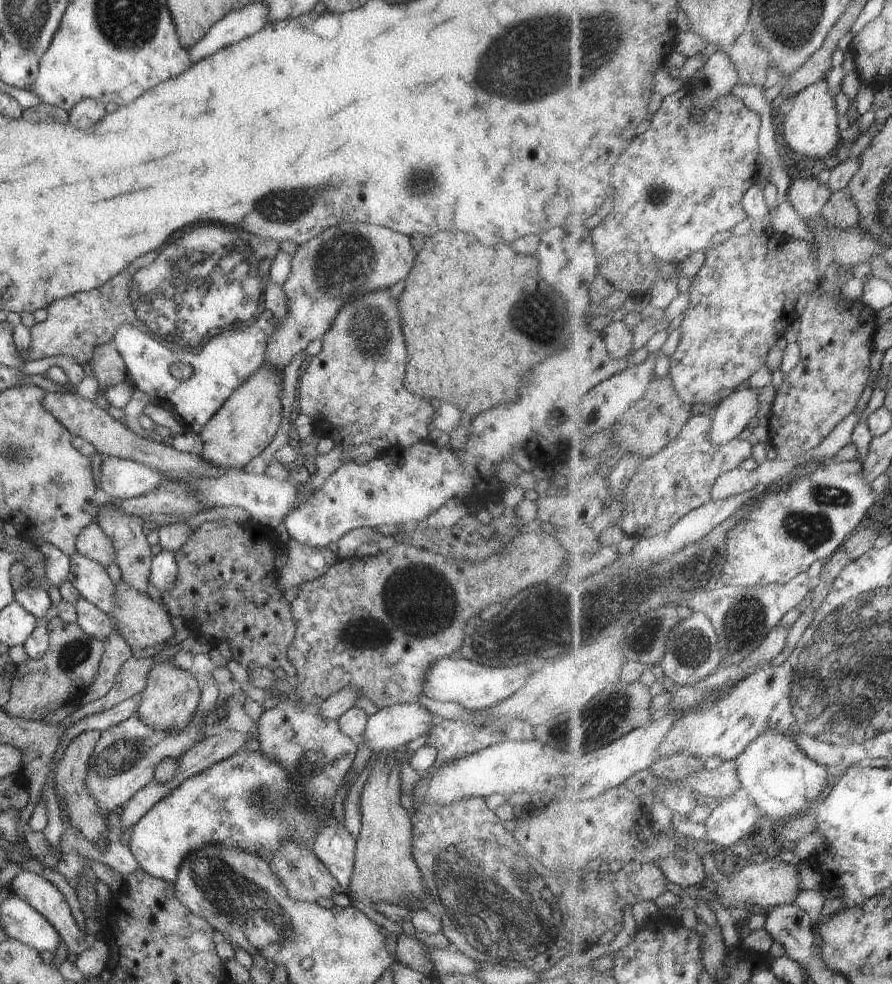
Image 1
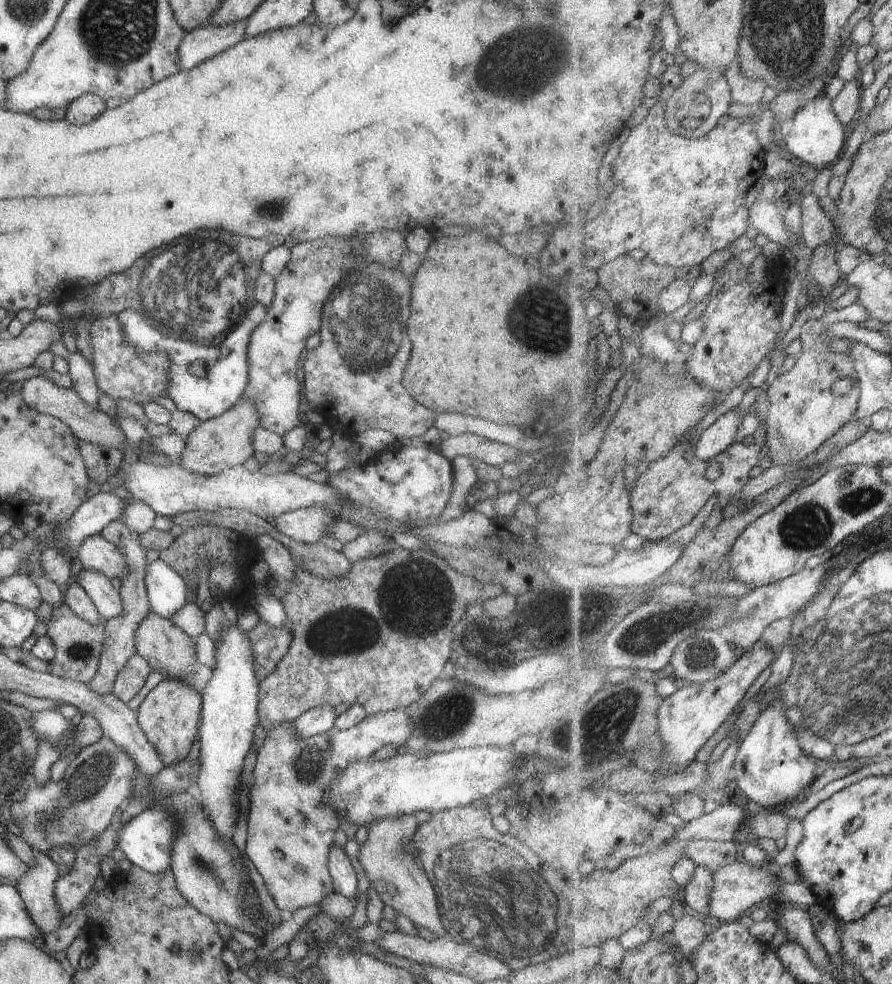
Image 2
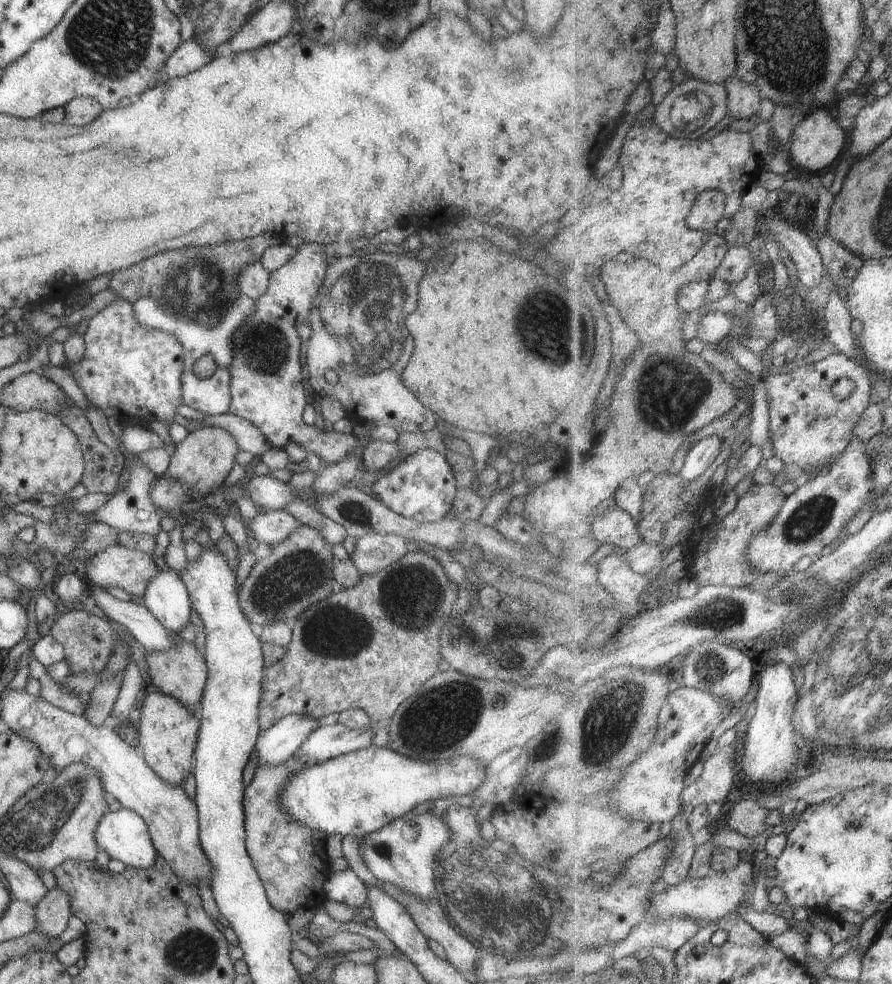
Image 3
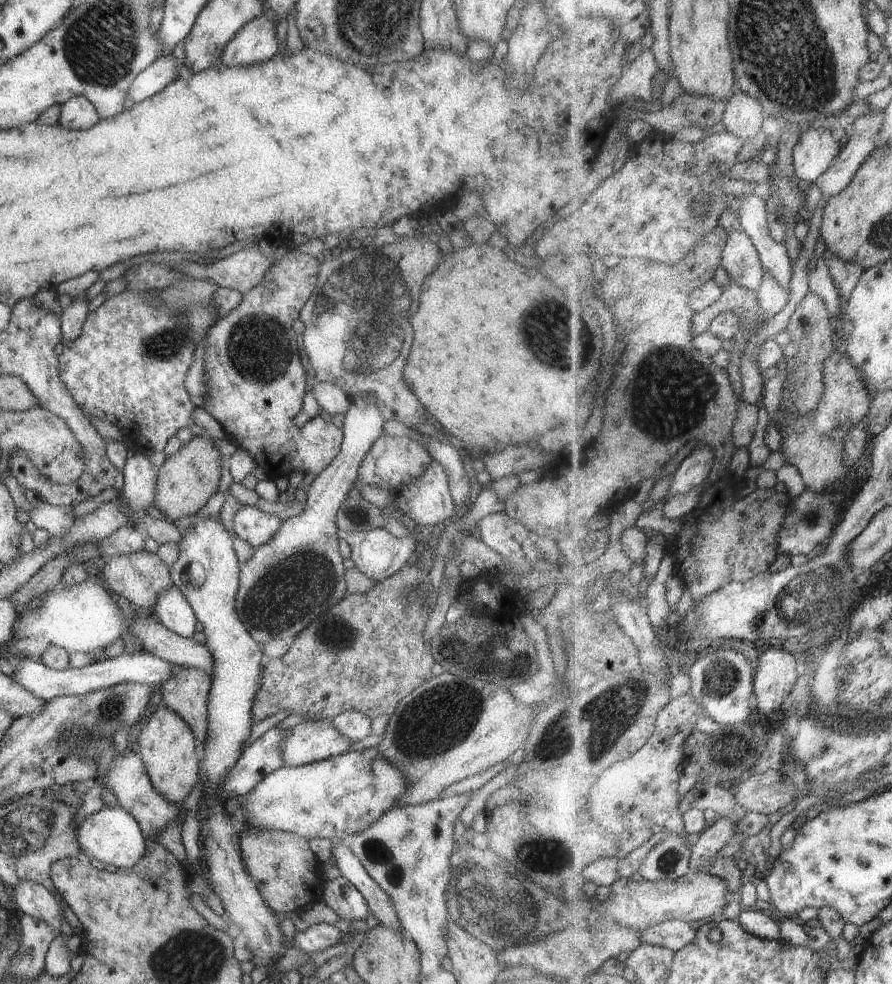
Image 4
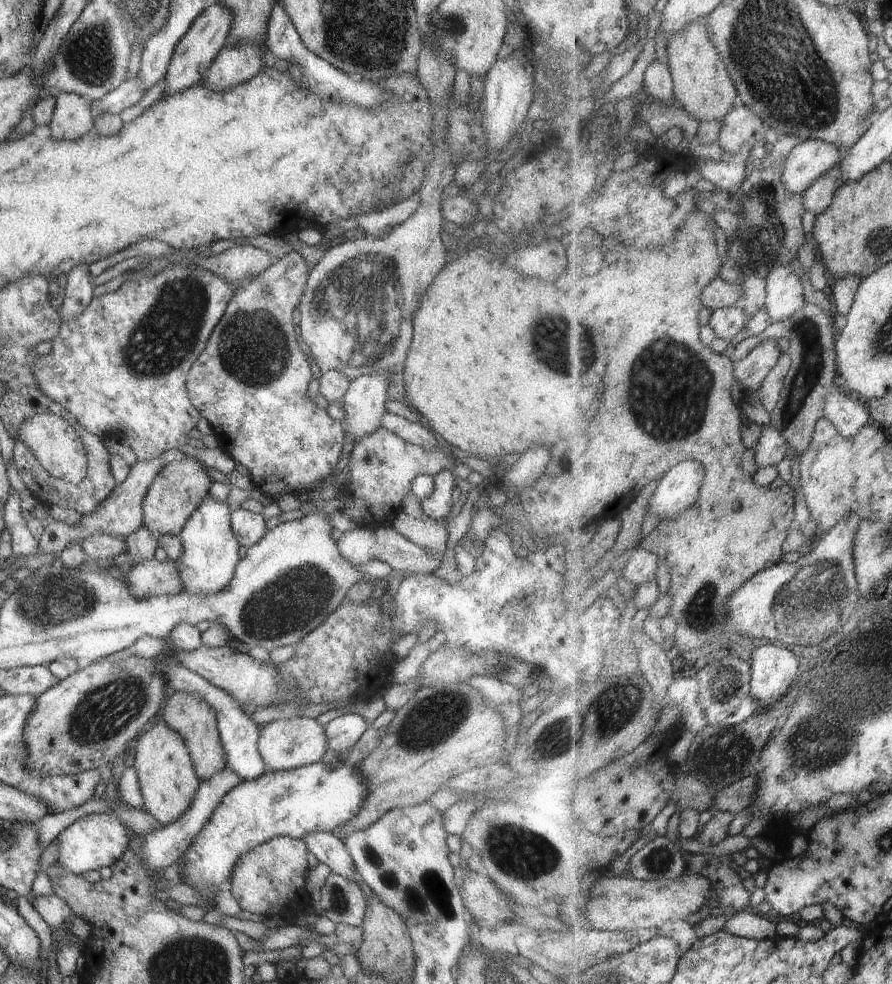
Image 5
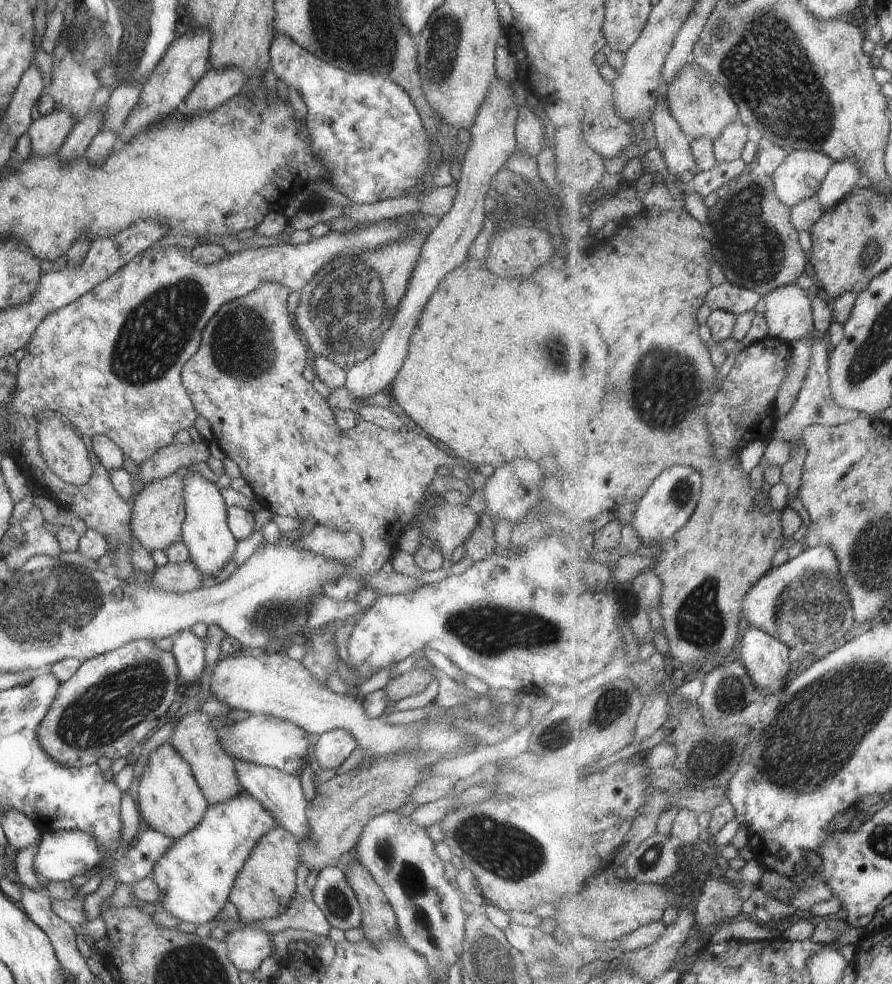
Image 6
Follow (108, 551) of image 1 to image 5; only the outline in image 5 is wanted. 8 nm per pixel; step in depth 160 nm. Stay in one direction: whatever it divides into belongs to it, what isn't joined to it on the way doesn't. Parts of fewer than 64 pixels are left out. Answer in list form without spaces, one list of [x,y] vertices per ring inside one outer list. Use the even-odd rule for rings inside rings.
[[[167,558],[158,561],[142,559],[132,565],[124,565],[127,574],[127,586],[130,593],[140,599],[174,595],[182,590],[182,582],[174,562]]]

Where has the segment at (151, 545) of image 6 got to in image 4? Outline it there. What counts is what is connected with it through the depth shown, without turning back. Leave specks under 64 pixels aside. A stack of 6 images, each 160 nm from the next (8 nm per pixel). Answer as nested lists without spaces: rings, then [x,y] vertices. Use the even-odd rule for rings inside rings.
[[[193,436],[175,454],[166,457],[159,466],[151,506],[159,510],[163,519],[165,516],[165,520],[170,523],[195,515],[217,492],[221,462],[226,458],[220,455],[209,439],[206,436]]]

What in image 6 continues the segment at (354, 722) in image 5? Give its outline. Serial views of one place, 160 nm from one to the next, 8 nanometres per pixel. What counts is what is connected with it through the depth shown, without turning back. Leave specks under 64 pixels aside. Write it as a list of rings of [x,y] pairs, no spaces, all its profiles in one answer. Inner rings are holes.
[[[341,728],[327,730],[316,737],[313,756],[320,768],[339,767],[357,746],[355,738]]]

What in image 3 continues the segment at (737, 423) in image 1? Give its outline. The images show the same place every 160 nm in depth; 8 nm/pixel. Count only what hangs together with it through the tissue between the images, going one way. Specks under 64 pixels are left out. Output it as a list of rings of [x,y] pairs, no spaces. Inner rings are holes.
[[[710,435],[697,441],[686,454],[685,463],[680,475],[690,483],[694,483],[705,471],[718,463],[721,454],[722,440],[717,435]]]

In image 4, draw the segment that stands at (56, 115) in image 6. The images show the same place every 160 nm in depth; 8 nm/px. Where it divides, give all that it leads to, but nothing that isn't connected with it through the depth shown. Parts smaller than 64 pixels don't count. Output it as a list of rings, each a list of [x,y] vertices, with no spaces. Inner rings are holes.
[[[71,96],[60,105],[57,125],[66,131],[85,131],[98,121],[100,121],[98,114],[85,96]]]

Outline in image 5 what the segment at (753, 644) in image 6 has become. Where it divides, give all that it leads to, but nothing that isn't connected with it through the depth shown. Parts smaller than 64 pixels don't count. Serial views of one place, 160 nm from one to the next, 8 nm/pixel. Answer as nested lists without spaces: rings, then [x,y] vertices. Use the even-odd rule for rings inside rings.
[[[761,642],[752,653],[752,693],[763,706],[772,705],[789,692],[797,680],[799,662],[787,646]],[[785,646],[785,648],[783,648]]]

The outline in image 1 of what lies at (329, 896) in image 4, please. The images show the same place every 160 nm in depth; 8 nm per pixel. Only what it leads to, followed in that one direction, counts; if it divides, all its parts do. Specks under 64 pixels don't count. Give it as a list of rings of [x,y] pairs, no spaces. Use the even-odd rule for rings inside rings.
[[[259,750],[245,751],[187,778],[155,802],[131,828],[128,847],[146,874],[175,881],[181,860],[205,844],[221,844],[259,856],[259,851],[277,850],[281,840],[293,838],[299,846],[309,846],[345,890],[351,879],[356,838],[347,833],[342,823],[335,820],[332,812],[323,820],[307,810],[301,786],[293,782],[277,762]]]

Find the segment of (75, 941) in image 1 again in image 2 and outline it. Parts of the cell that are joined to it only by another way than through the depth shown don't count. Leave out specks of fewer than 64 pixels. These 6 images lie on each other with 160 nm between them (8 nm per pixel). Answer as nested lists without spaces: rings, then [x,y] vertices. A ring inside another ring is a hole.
[[[32,848],[36,860],[34,867],[28,867],[18,878],[16,891],[19,893],[29,918],[41,933],[58,930],[64,917],[54,899],[54,882],[58,877],[55,863],[36,848]]]

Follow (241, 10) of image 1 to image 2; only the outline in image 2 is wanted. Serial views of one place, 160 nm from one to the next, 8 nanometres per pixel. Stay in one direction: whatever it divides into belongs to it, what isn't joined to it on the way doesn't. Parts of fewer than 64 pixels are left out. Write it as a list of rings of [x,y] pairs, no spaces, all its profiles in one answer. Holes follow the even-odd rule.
[[[237,19],[220,27],[206,23],[185,32],[177,49],[179,70],[189,70],[198,62],[237,44],[245,37],[246,20]]]

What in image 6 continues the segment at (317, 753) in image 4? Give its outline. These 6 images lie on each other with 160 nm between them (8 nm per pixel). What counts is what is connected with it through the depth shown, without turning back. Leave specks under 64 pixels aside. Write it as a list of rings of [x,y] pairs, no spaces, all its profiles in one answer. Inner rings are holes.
[[[262,713],[249,714],[245,719],[231,722],[227,726],[217,727],[217,744],[229,758],[249,762],[255,766],[272,767],[289,775],[299,776],[301,762],[307,755],[309,735],[289,720],[279,719]]]

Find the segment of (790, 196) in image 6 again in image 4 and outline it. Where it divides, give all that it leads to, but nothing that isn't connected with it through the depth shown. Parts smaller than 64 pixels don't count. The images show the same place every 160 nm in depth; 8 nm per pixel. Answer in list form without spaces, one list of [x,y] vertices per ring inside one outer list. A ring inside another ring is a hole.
[[[815,125],[803,129],[793,156],[796,180],[801,184],[817,183],[833,165],[842,145],[825,128]]]

